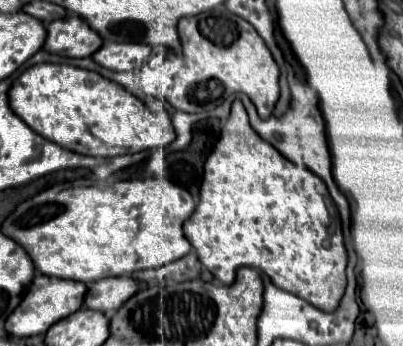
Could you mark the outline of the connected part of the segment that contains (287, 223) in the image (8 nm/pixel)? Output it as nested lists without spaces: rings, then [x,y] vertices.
[[[236,99],[230,117],[220,129],[220,137],[204,163],[204,177],[200,183],[200,201],[194,201],[194,213],[184,223],[184,237],[190,241],[198,261],[224,285],[234,281],[238,267],[254,267],[270,277],[270,281],[308,301],[320,311],[334,311],[346,289],[346,249],[336,205],[324,181],[284,159],[270,143],[258,137],[250,127],[244,105]]]

